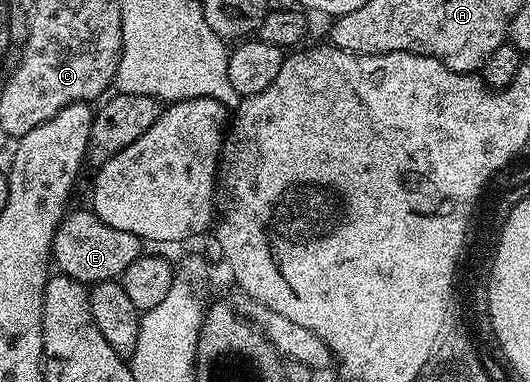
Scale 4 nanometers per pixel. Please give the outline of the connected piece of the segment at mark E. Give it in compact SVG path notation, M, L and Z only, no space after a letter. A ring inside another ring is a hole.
M92 210L77 211L66 214L53 238L51 263L60 274L71 277L75 281L92 285L120 280L121 275L143 253L143 240L135 233L127 233L123 229L111 229L93 214Z

